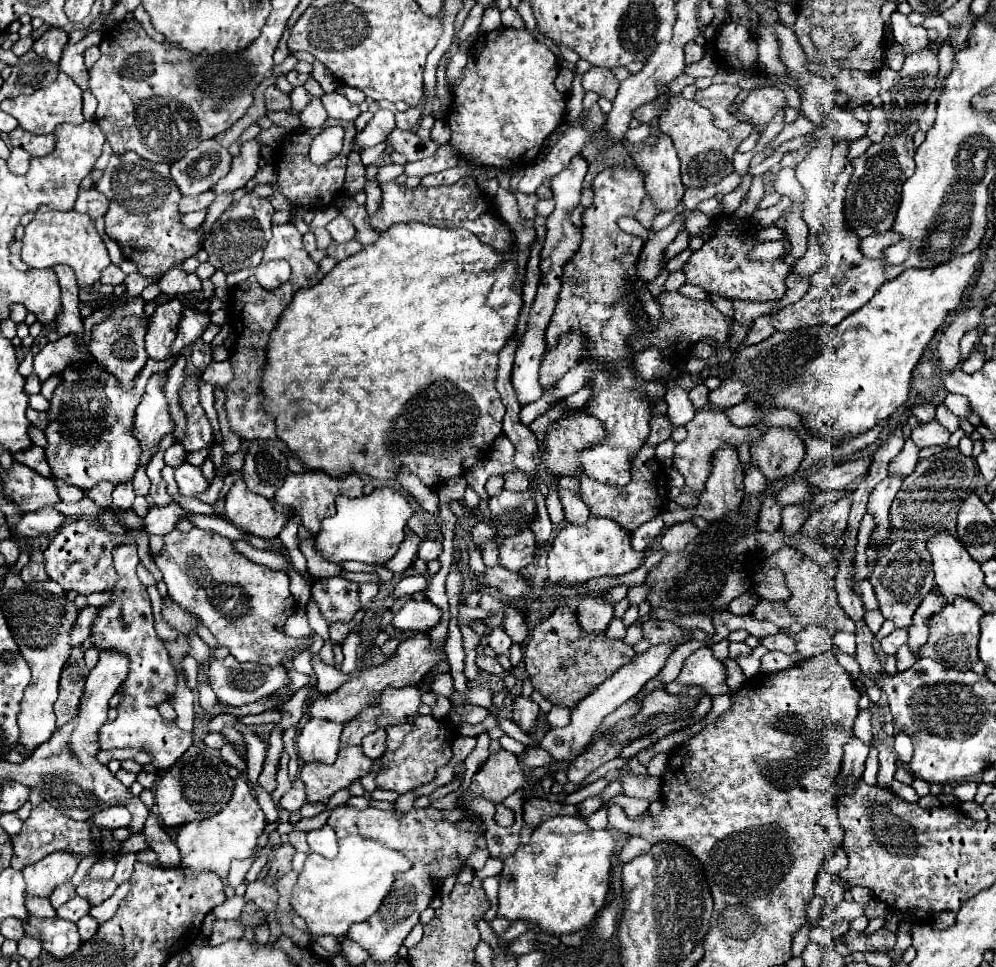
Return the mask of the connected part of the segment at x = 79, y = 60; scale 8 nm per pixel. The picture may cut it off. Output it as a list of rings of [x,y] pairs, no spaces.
[[[99,31],[87,35],[77,45],[67,45],[65,51],[63,51],[63,57],[59,61],[61,71],[67,73],[83,91],[89,91],[89,73],[87,73],[87,67],[83,65],[83,53],[85,53],[87,47],[97,45],[97,43],[101,43]]]

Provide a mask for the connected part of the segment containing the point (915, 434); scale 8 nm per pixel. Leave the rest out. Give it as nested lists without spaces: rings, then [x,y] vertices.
[[[921,421],[919,425],[915,425],[911,429],[911,439],[917,443],[919,449],[923,447],[931,447],[931,445],[947,445],[949,441],[949,431],[937,421]]]

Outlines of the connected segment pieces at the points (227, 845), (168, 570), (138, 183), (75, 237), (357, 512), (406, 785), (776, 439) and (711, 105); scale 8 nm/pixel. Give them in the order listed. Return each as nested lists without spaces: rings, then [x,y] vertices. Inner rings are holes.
[[[241,773],[241,777],[237,779],[237,785],[235,785],[235,795],[231,797],[231,803],[227,803],[227,807],[219,815],[179,827],[177,839],[175,839],[175,845],[181,851],[179,867],[183,871],[187,871],[185,875],[189,879],[195,879],[203,871],[207,871],[207,873],[213,871],[227,885],[229,883],[227,873],[229,873],[231,861],[251,857],[257,837],[263,829],[265,829],[265,813],[261,811],[257,801],[249,795],[249,787],[245,783],[245,773]]]
[[[197,527],[187,533],[175,529],[163,535],[163,551],[151,553],[151,557],[163,573],[169,597],[199,615],[219,645],[229,647],[231,655],[239,661],[283,665],[285,649],[311,645],[311,637],[293,639],[283,633],[283,623],[293,613],[289,607],[295,607],[289,591],[289,575],[253,563],[235,551],[231,539]]]
[[[115,153],[95,183],[95,189],[109,199],[109,211],[105,213],[109,239],[119,243],[125,259],[133,261],[143,277],[161,277],[171,267],[199,253],[203,231],[201,227],[187,229],[181,223],[183,213],[177,209],[181,191],[171,179],[167,163],[155,165],[139,159],[135,153]],[[155,175],[157,179],[151,179]]]
[[[41,205],[35,211],[33,221],[25,227],[25,233],[21,237],[23,249],[21,249],[21,261],[25,261],[33,269],[51,269],[55,265],[69,265],[77,275],[77,285],[81,289],[91,289],[93,283],[99,281],[101,271],[111,265],[111,259],[107,255],[105,243],[101,241],[95,223],[89,215],[77,213],[77,211],[51,211],[49,207]]]
[[[375,489],[371,495],[359,499],[337,499],[337,513],[323,519],[321,531],[315,535],[313,547],[329,563],[341,565],[345,561],[361,561],[369,565],[385,565],[403,541],[403,529],[413,515],[413,507],[397,489]]]
[[[415,715],[411,723],[387,727],[387,751],[381,757],[383,769],[375,777],[377,787],[397,791],[401,795],[431,783],[437,775],[437,769],[451,761],[451,743],[455,737],[457,733],[451,723],[437,721],[431,715]]]
[[[769,427],[763,439],[751,447],[751,457],[765,479],[777,483],[797,473],[805,457],[805,445],[795,429]]]
[[[712,84],[706,89],[698,89],[694,99],[701,107],[711,111],[715,127],[731,129],[733,125],[739,123],[739,119],[729,113],[729,107],[735,101],[737,93],[739,93],[739,87],[733,87],[731,84]]]

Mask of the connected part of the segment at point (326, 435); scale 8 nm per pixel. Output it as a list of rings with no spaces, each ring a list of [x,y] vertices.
[[[401,223],[391,227],[373,245],[363,247],[359,253],[339,261],[331,273],[327,273],[315,287],[299,289],[293,301],[281,313],[277,327],[271,331],[267,343],[267,363],[261,377],[263,411],[277,423],[275,433],[289,451],[301,459],[309,469],[325,471],[331,479],[339,479],[349,473],[371,481],[395,481],[395,471],[417,475],[427,487],[439,487],[443,481],[463,475],[481,457],[485,457],[493,441],[503,435],[505,405],[495,389],[497,355],[515,331],[517,315],[521,311],[521,291],[513,289],[511,283],[517,277],[515,261],[503,261],[491,247],[479,243],[467,229],[439,229],[425,223]]]

